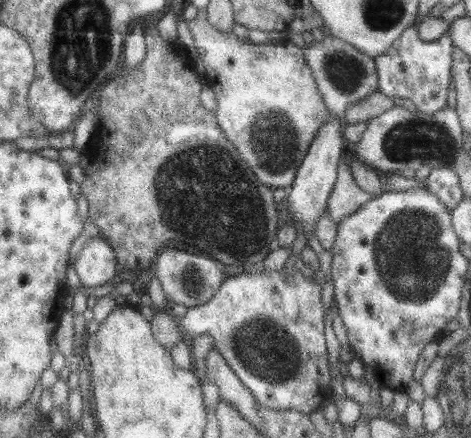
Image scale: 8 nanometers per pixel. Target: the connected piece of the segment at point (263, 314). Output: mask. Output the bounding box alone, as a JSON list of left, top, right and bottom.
[177,268,332,415]

